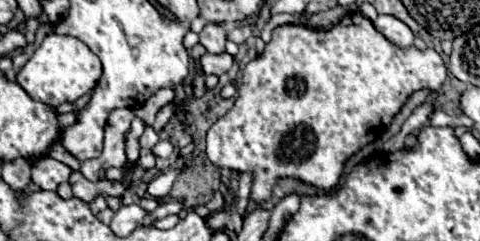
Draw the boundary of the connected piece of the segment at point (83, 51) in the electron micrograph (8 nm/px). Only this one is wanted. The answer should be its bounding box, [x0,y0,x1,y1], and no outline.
[17,33,101,105]

